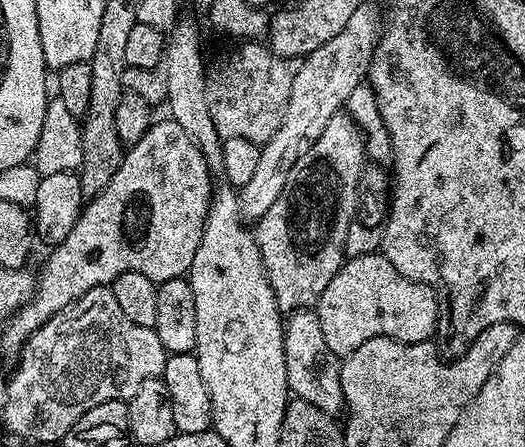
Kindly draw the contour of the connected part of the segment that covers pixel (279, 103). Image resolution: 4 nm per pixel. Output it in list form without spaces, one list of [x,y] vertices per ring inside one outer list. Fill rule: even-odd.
[[[243,42],[240,48],[232,50],[228,56],[223,56],[215,65],[205,72],[207,82],[207,97],[209,98],[209,114],[213,116],[213,126],[223,140],[229,138],[249,138],[249,142],[260,146],[266,144],[269,138],[281,126],[281,118],[285,118],[285,106],[289,106],[289,90],[293,90],[293,78],[296,65],[288,57],[276,56],[270,47],[263,42]]]

